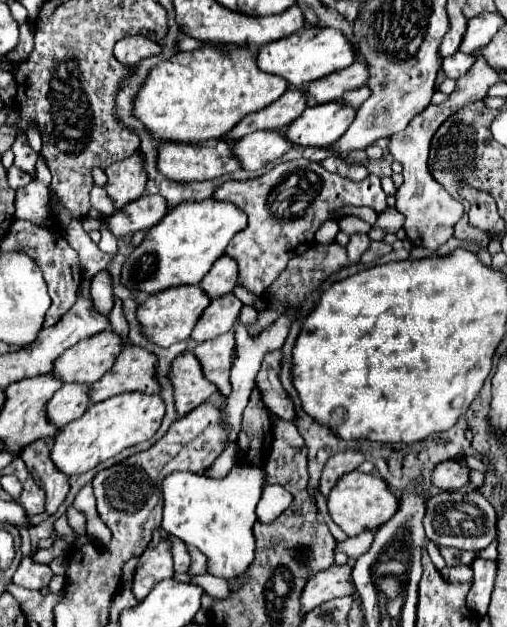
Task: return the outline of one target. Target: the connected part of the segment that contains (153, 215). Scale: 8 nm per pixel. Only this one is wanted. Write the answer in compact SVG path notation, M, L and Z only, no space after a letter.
M144 194L138 200L130 202L128 206L120 208L120 212L114 212L112 216L108 216L106 222L108 222L108 230L116 238L124 238L124 236L132 236L138 230L152 228L164 218L166 212L168 208L162 196Z

